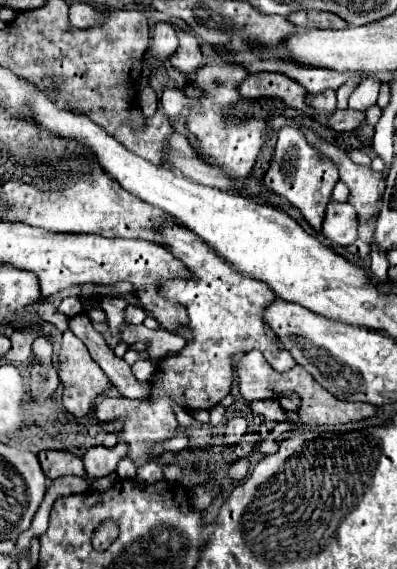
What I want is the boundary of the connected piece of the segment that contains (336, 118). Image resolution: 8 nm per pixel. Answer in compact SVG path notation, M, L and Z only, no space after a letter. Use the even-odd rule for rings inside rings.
M334 110L328 116L328 128L336 132L354 132L364 122L364 114L356 110Z

